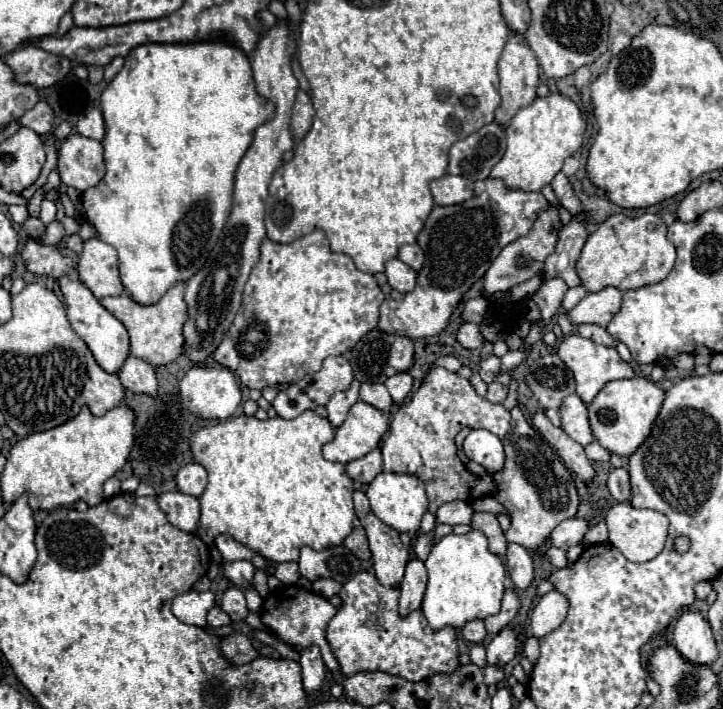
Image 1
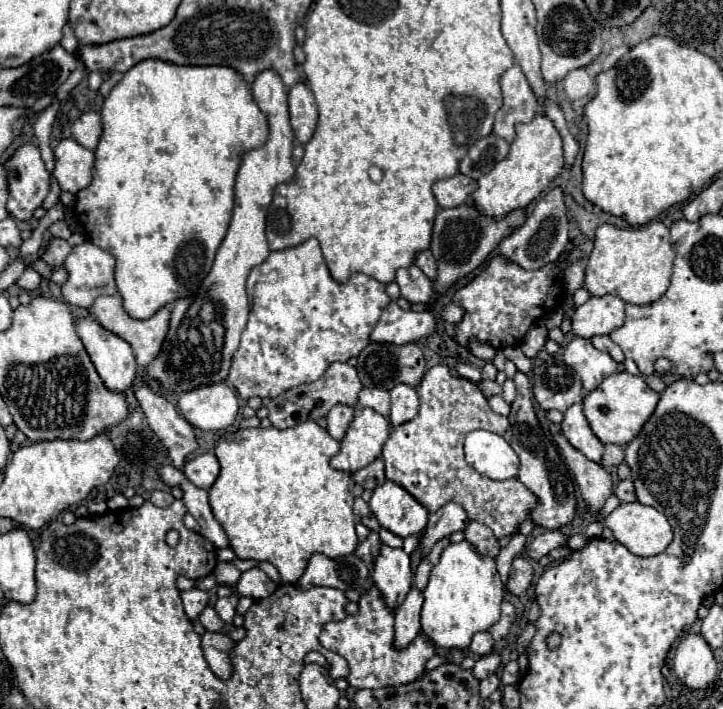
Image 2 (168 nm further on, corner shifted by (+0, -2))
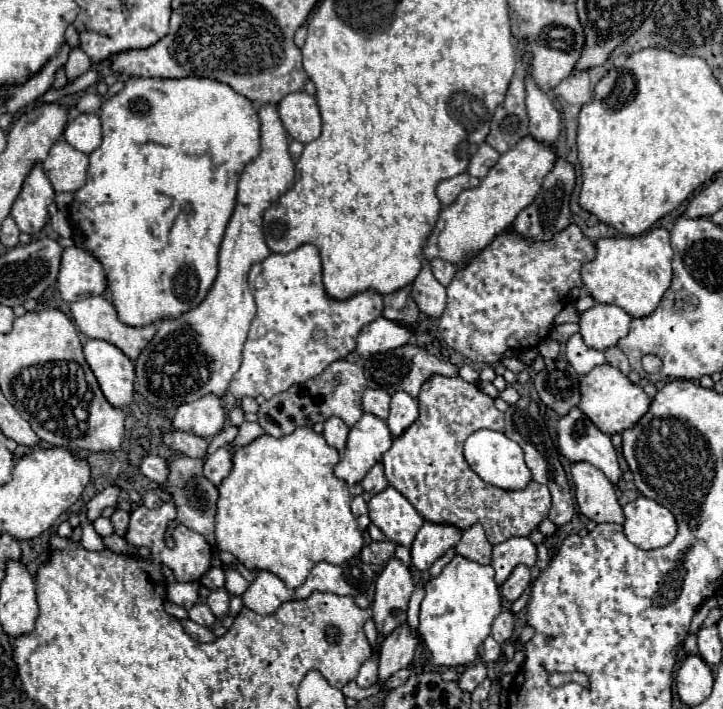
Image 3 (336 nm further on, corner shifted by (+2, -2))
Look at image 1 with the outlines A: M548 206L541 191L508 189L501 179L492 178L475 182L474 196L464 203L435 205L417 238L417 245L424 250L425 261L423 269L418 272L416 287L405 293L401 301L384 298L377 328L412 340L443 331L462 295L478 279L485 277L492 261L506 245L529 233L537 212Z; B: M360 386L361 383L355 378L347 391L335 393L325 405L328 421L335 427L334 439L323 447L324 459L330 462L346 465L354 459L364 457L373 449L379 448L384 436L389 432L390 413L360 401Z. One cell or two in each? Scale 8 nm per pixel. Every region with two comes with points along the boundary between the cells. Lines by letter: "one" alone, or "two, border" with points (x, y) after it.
A: one
B: two, border (358, 399), (347, 412), (345, 419), (335, 428)

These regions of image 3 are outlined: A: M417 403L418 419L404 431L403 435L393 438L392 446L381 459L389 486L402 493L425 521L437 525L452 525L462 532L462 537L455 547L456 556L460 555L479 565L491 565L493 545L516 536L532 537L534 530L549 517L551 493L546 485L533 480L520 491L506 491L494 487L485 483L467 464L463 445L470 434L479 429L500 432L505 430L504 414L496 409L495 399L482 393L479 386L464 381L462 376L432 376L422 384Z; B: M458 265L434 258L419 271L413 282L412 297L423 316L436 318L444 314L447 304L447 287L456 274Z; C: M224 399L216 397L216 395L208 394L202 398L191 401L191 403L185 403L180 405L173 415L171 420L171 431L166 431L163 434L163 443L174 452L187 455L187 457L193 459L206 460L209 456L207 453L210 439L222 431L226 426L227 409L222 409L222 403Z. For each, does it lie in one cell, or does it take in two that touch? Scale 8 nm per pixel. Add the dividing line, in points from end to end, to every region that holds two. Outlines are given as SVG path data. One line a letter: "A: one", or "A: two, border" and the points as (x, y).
A: two, border (462, 532), (472, 524), (478, 523), (483, 528), (487, 540), (492, 545)
B: two, border (428, 264), (431, 273), (446, 288)
C: two, border (171, 431), (173, 429), (181, 429), (209, 439)

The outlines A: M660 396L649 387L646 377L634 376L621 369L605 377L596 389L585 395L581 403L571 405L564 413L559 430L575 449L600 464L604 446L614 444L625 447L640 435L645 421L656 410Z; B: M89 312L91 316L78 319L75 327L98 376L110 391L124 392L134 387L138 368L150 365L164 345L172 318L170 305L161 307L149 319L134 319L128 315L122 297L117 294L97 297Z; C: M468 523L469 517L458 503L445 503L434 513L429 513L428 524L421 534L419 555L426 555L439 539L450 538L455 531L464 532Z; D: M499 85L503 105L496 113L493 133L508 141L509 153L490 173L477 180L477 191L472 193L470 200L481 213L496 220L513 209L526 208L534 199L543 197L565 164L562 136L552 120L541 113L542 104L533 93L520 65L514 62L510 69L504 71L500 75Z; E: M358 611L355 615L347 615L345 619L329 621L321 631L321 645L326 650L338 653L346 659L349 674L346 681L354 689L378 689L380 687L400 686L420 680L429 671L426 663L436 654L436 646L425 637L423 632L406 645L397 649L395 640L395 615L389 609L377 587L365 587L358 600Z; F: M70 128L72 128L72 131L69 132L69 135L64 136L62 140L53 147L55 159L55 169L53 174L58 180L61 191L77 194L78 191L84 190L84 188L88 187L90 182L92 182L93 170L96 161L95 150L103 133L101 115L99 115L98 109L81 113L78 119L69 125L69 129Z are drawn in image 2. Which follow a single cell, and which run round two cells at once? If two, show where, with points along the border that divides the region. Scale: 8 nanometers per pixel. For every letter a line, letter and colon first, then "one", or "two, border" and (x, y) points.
A: two, border (581, 402), (589, 428), (605, 445)
B: two, border (91, 316), (103, 326), (121, 336), (131, 346), (134, 360), (138, 367)
C: one
D: two, border (540, 112), (527, 122), (520, 122), (514, 127), (514, 137), (509, 144)
E: one
F: two, border (69, 135), (83, 146), (94, 150)

